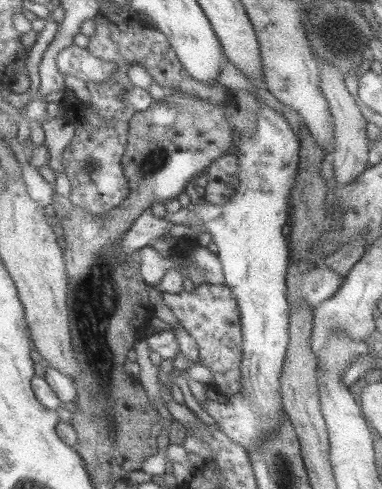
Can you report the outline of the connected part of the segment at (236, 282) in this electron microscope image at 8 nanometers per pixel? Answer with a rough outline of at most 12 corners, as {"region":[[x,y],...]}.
{"region":[[257,100],[221,205],[189,204],[236,299],[240,393],[208,399],[243,450],[284,420],[288,196],[300,151]]}

